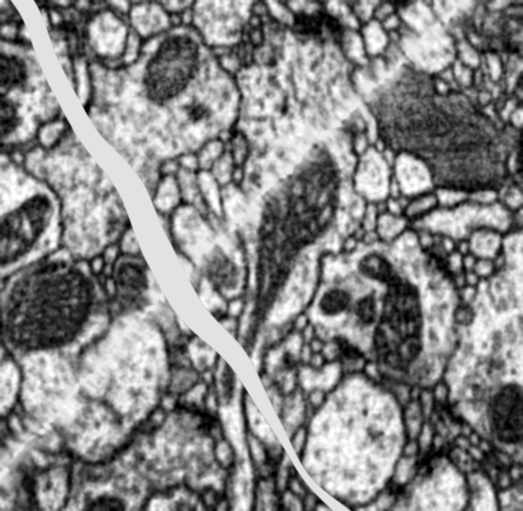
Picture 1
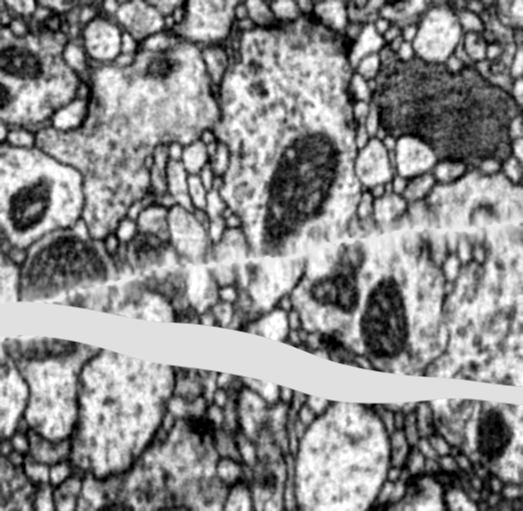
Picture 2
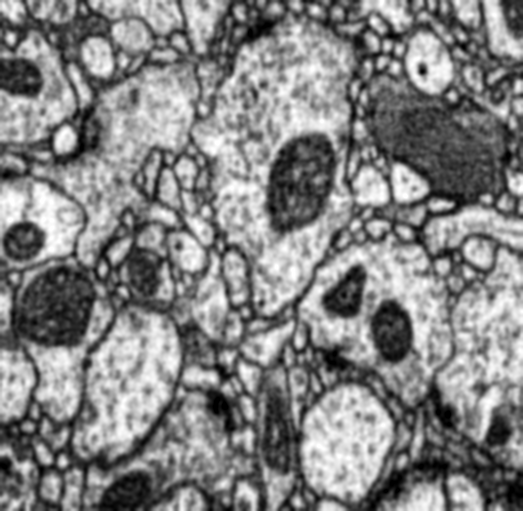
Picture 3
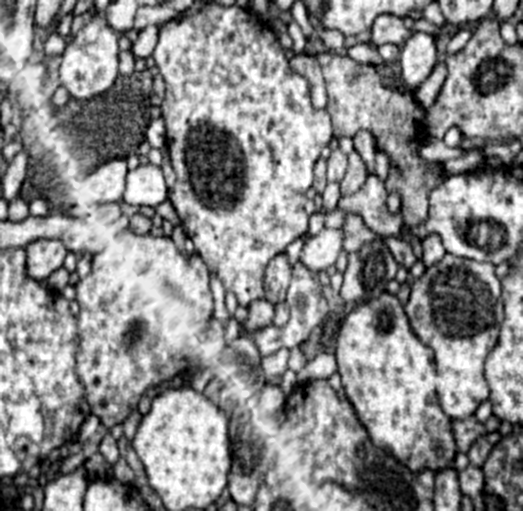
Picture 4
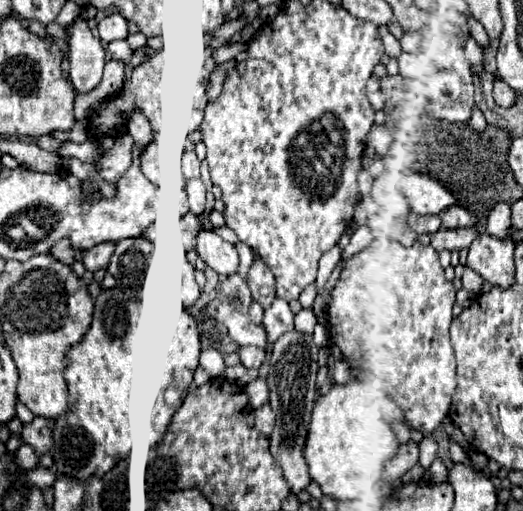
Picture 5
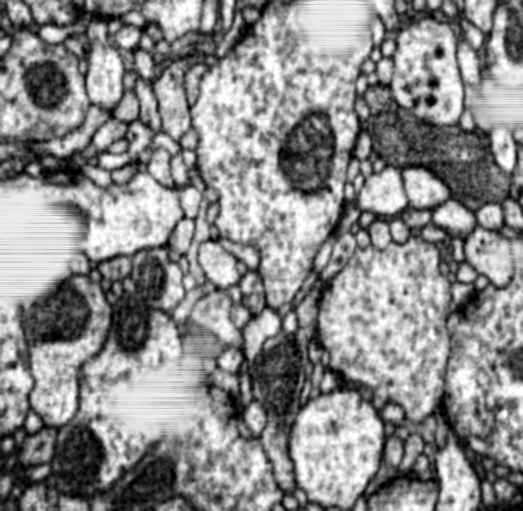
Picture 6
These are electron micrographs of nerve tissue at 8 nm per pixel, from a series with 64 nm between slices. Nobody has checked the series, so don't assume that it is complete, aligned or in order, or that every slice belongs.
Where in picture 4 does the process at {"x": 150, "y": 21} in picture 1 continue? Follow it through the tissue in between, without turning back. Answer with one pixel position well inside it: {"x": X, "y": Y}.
{"x": 388, "y": 29}

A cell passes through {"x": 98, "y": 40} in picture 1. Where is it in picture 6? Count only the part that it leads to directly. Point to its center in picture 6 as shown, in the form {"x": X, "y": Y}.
{"x": 104, "y": 79}

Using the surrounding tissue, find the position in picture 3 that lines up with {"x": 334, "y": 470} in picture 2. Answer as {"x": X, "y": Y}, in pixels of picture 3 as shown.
{"x": 342, "y": 445}

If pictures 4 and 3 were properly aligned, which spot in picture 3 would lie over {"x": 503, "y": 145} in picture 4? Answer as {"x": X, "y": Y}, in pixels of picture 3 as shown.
{"x": 15, "y": 150}

